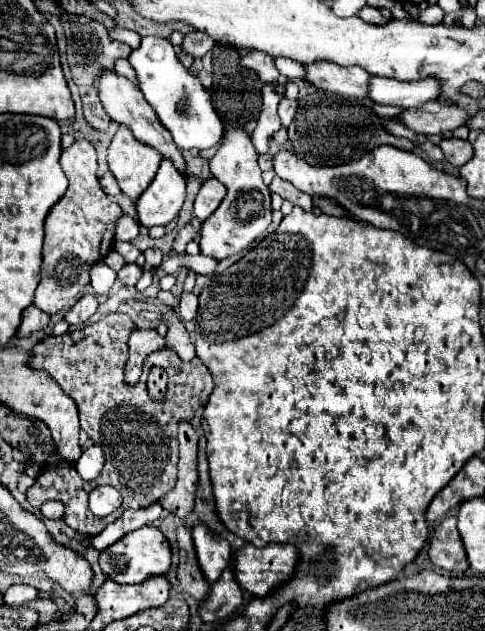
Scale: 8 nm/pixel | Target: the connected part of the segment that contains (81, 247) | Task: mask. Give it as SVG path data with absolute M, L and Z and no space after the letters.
M75 139L69 149L63 149L61 167L69 179L69 187L45 219L41 281L33 301L49 315L57 315L73 305L83 287L89 285L89 267L109 255L115 239L115 221L121 217L119 205L113 203L99 185L97 153L87 139Z

